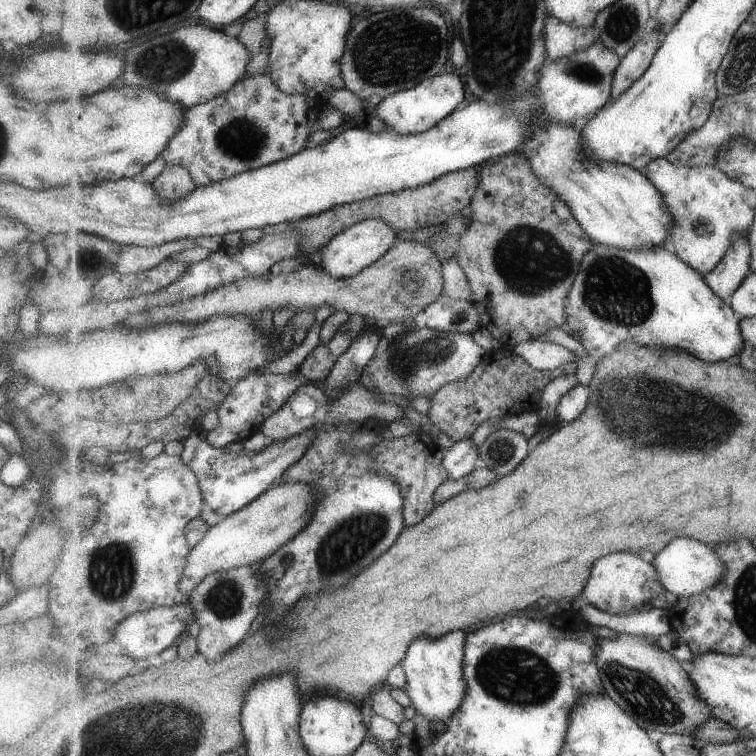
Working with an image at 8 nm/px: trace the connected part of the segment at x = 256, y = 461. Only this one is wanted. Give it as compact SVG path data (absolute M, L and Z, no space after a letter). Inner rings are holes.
M319 427L309 429L300 435L292 436L284 441L274 441L261 452L249 452L247 449L233 453L225 449L215 448L208 443L205 434L192 434L183 442L184 449L181 453L183 462L187 463L198 475L206 508L217 514L228 517L230 514L245 508L269 490L284 472L310 449L311 443L318 435Z

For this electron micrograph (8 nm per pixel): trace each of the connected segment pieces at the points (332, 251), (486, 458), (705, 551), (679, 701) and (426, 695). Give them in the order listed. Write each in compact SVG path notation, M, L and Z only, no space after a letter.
M366 219L339 233L322 249L319 266L336 279L348 279L374 265L397 240L397 231L381 219Z
M495 431L479 446L481 464L492 468L499 476L511 474L527 458L527 442L529 440L522 432Z
M675 538L661 554L657 554L655 566L667 593L670 592L678 598L693 597L713 589L726 578L727 572L726 562L715 548L689 538Z
M617 633L612 637L601 638L594 646L596 663L602 677L605 694L619 703L643 727L643 730L658 730L665 733L691 735L712 716L711 707L700 699L698 690L691 680L685 665L671 652L657 644L655 635L634 635Z
M457 630L443 638L419 636L403 659L402 665L406 674L404 691L415 710L429 722L440 720L444 725L448 724L466 697L467 683L464 674L466 636L467 632L463 630Z

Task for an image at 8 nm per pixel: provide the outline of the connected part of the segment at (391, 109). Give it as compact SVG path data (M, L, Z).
M439 74L420 82L415 88L399 91L385 97L376 106L375 117L379 117L387 127L399 134L423 134L463 106L466 103L463 102L465 98L467 98L467 90L457 74Z

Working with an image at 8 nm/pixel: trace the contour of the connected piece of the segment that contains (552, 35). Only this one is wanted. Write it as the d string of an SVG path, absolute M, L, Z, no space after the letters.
M548 16L545 36L549 60L559 61L595 44L594 28L577 28Z

